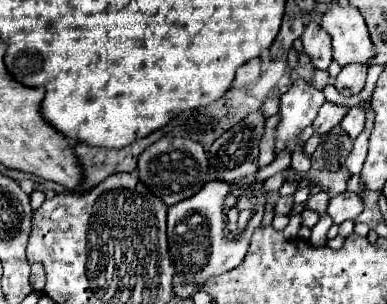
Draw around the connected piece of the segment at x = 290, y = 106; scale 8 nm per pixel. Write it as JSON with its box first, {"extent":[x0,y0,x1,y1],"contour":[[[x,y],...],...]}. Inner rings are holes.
{"extent":[276,80,324,156],"contour":[[[296,80],[290,88],[280,96],[278,116],[280,122],[276,126],[276,156],[282,150],[294,154],[296,150],[304,150],[298,136],[306,126],[310,126],[318,114],[320,104],[324,102],[324,94],[316,90],[306,80]]]}

